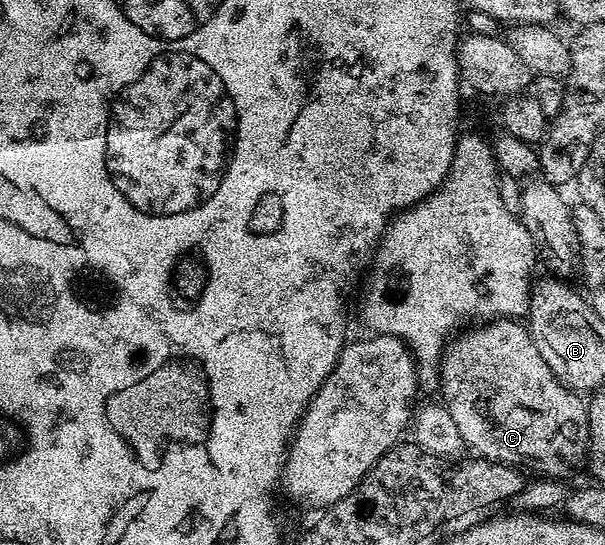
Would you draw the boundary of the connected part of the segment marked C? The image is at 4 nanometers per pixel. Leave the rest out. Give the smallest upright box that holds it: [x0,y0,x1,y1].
[439,319,589,479]

